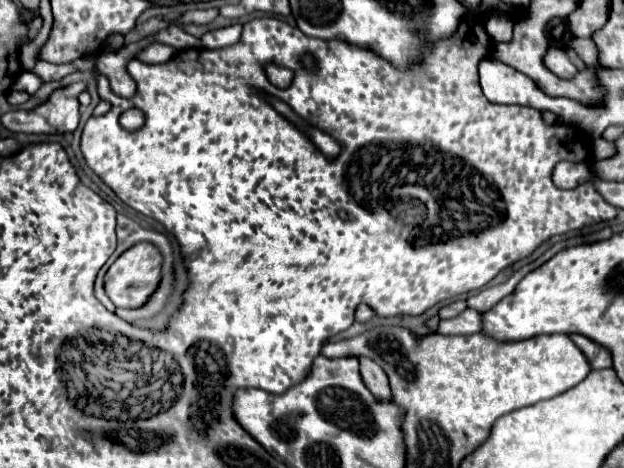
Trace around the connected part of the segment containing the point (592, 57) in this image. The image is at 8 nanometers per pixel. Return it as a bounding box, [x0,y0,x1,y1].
[572,38,600,68]

